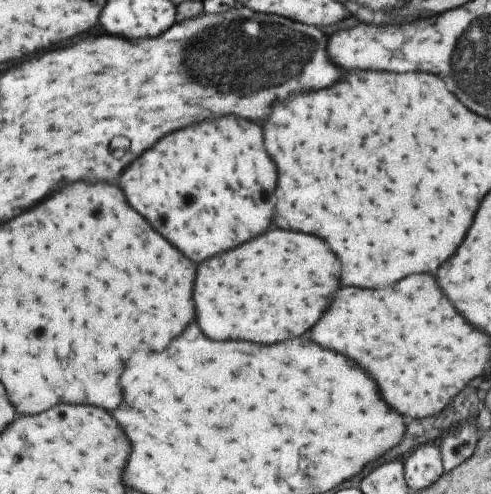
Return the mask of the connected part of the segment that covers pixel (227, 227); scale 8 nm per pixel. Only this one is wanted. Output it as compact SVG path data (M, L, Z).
M227 116L161 138L123 172L120 182L131 206L189 260L201 264L271 226L267 190L277 182L277 166L265 150L259 124Z

